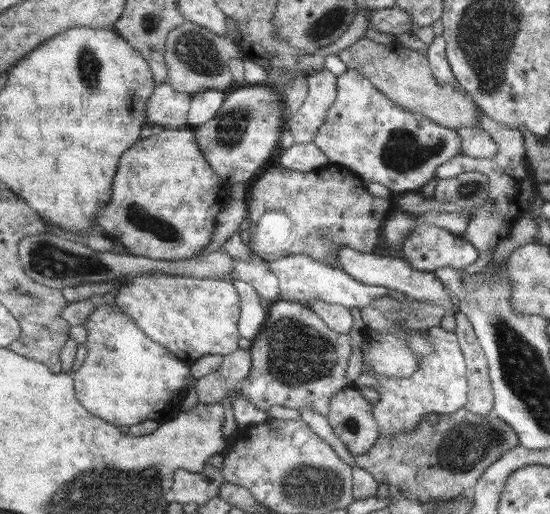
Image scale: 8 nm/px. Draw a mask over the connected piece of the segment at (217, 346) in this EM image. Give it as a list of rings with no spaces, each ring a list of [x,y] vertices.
[[[164,273],[132,276],[118,290],[115,303],[150,339],[166,347],[188,366],[203,355],[225,356],[239,348],[240,298],[232,281]]]

